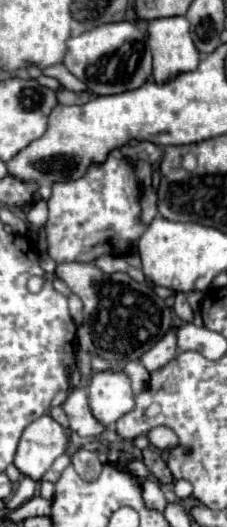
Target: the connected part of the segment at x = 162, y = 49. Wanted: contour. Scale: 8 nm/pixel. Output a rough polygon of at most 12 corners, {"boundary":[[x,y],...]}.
{"boundary":[[184,16],[148,26],[154,82],[200,62]]}

